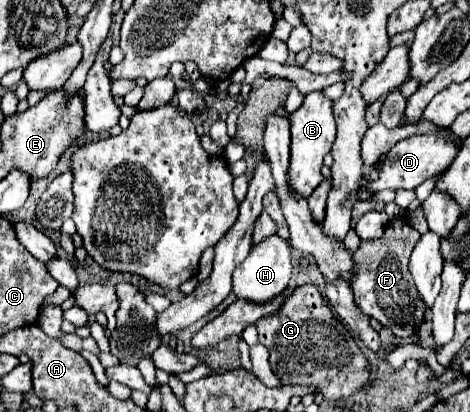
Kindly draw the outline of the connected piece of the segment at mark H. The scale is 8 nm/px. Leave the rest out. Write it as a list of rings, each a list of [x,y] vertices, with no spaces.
[[[277,234],[261,240],[259,244],[255,244],[249,252],[249,256],[237,264],[237,270],[233,270],[233,294],[237,298],[243,300],[251,300],[251,302],[269,302],[271,298],[275,298],[277,294],[281,294],[293,274],[293,258],[291,258],[291,248],[289,242],[279,238]]]

